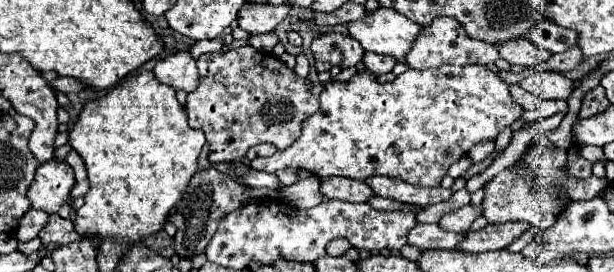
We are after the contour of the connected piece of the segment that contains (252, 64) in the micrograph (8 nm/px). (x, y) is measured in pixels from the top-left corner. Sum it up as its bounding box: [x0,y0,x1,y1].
[187,45,317,163]

